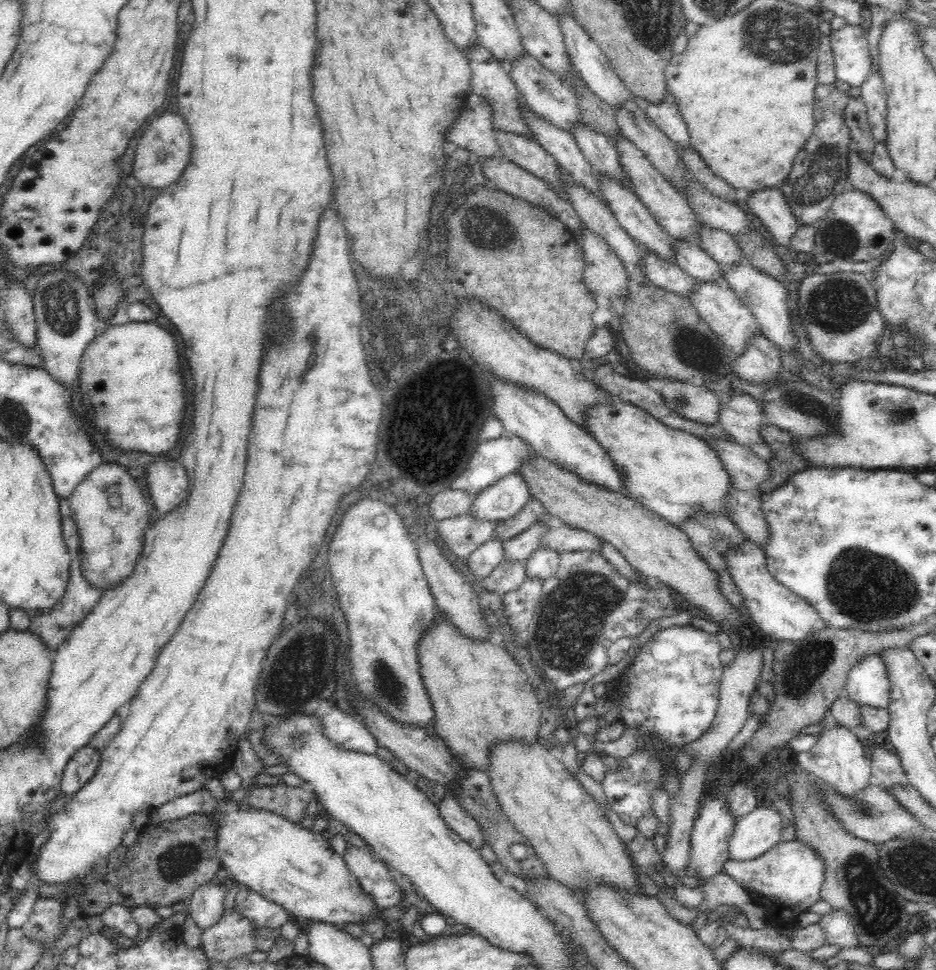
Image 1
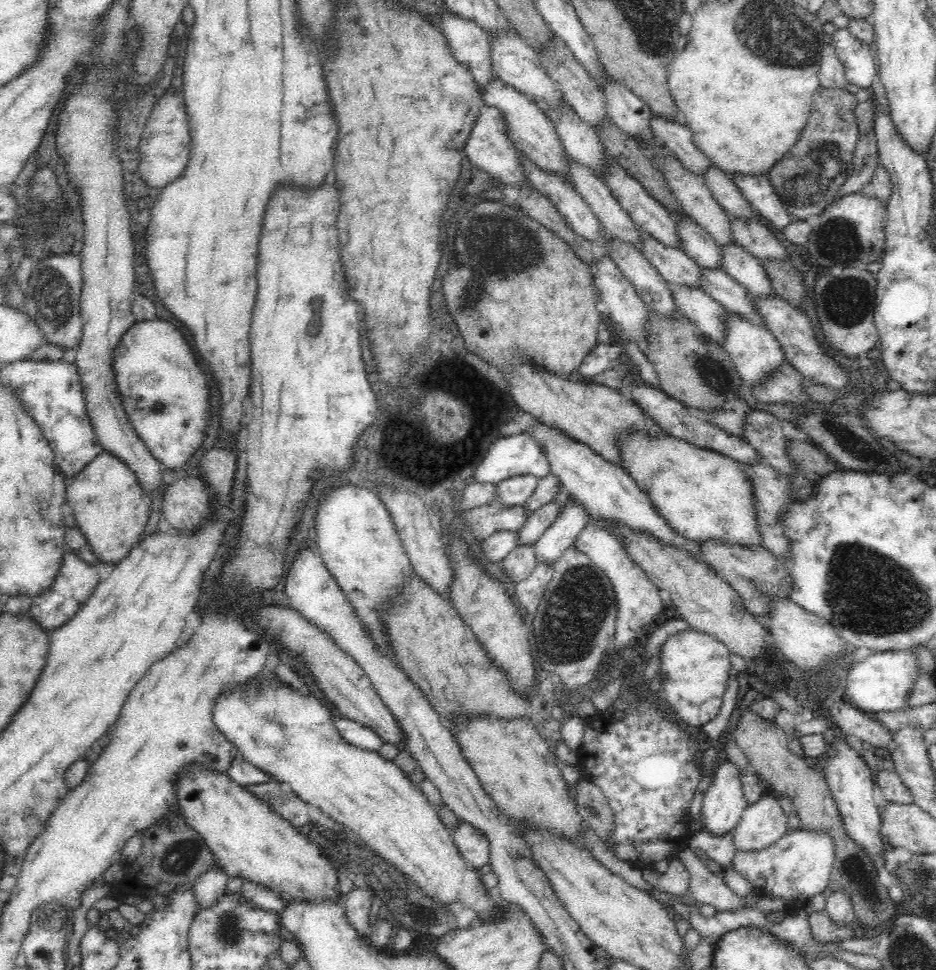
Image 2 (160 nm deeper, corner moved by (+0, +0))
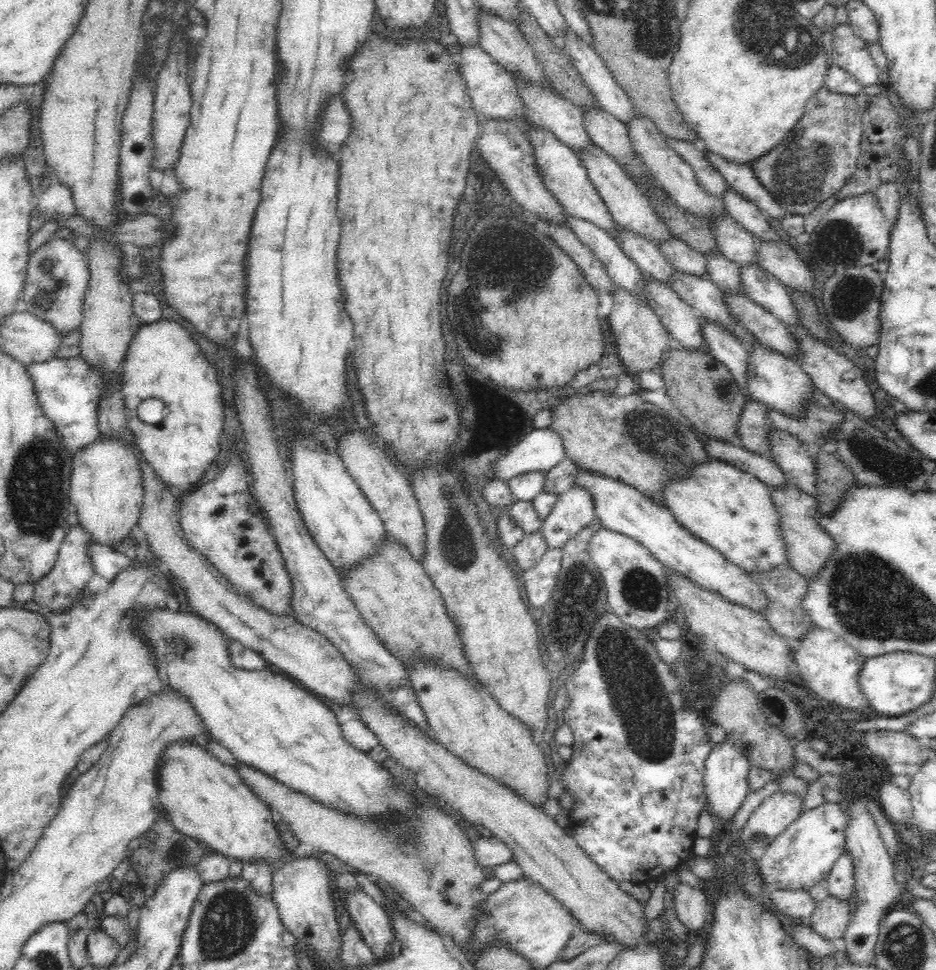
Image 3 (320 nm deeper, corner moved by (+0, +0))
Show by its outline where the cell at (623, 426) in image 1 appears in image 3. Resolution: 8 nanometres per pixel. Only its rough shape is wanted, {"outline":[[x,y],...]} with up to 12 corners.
{"outline":[[710,458],[668,483],[688,532],[752,576],[792,568],[769,488]]}

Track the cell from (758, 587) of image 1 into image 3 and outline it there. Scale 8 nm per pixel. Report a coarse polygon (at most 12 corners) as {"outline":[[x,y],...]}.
{"outline":[[814,627],[792,653],[807,691],[843,711],[870,708],[866,658]]}

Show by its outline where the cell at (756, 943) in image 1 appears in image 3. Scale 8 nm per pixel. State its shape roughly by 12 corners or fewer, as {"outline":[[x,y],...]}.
{"outline":[[674,888],[677,919],[690,933],[710,915],[704,890]]}

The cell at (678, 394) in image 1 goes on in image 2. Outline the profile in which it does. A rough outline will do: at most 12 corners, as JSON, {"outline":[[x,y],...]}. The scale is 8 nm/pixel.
{"outline":[[740,396],[712,411],[714,425],[742,440],[750,405]]}

